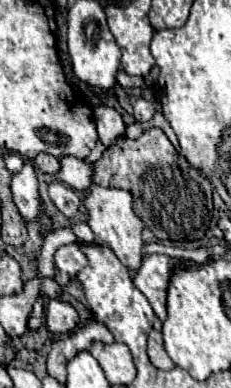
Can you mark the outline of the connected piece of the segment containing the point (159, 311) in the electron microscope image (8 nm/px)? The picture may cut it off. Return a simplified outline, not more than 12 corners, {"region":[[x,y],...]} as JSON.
{"region":[[144,255],[134,285],[166,319],[166,291],[180,263],[168,255]]}

